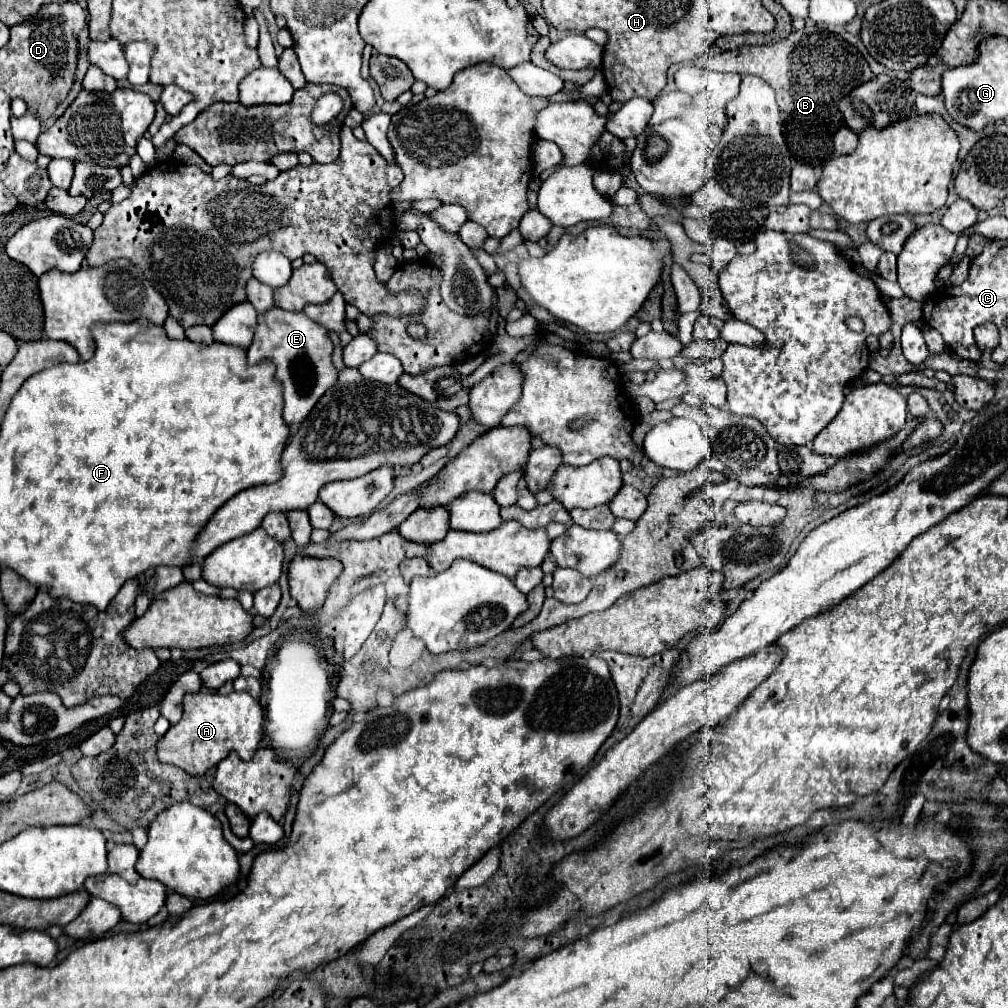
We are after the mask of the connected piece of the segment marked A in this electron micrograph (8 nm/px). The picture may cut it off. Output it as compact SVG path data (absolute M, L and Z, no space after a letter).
M188 693L184 697L184 715L172 725L164 737L156 743L156 755L160 763L184 769L188 775L204 775L216 767L230 751L236 751L240 759L248 761L258 749L262 739L264 711L256 699L248 693L218 695L218 693Z

